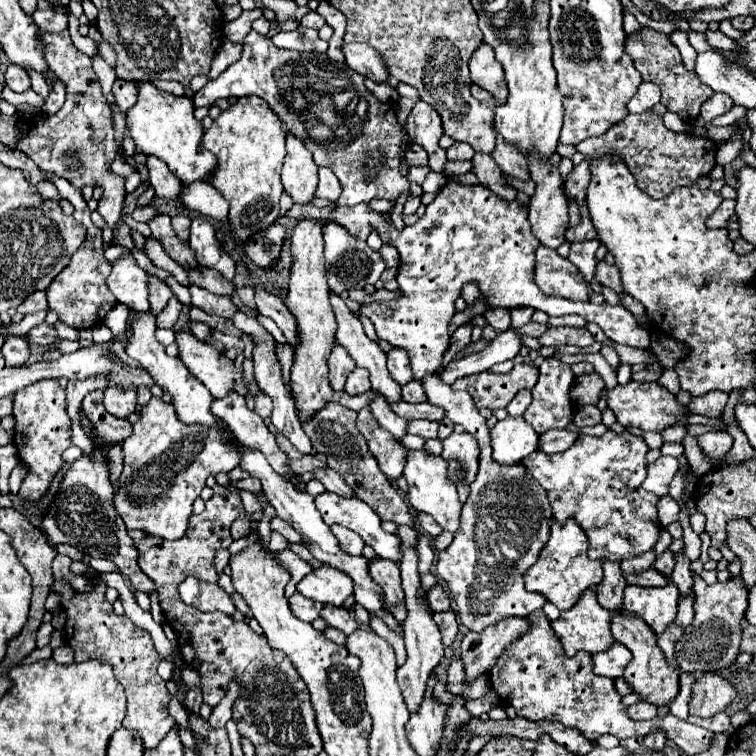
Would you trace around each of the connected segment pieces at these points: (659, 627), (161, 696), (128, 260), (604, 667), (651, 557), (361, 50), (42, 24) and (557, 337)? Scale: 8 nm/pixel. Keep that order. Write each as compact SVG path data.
M675 583L665 587L639 587L627 585L623 607L629 613L641 617L657 635L663 633L677 615L679 605L679 589Z
M57 555L53 559L53 585L51 593L59 593L61 607L65 611L65 641L75 651L75 663L97 659L113 667L115 677L127 693L127 717L123 727L135 731L141 737L145 749L153 749L171 731L175 719L167 711L169 695L165 681L157 673L159 655L147 631L135 627L129 617L115 615L113 605L105 599L105 583L101 577L75 575L71 571L71 559Z
M126 255L113 263L113 271L107 279L111 293L119 303L125 303L129 309L147 311L150 308L148 300L148 276L140 268L133 256Z
M615 643L611 649L593 655L595 673L597 673L597 675L611 677L611 679L623 677L623 671L625 671L625 667L629 665L631 657L633 657L633 655L631 655L631 651L629 651L625 645Z
M651 551L651 553L643 553L639 557L631 557L627 561L621 561L621 569L627 575L631 575L631 573L643 573L643 571L647 571L651 567L653 561L655 561L655 553Z
M343 43L341 49L347 59L347 65L353 71L357 71L373 81L387 81L389 73L387 73L383 59L367 43Z
M37 9L33 13L33 21L45 33L61 33L61 31L67 29L67 15L57 13L53 9L47 9L47 11L39 11Z
M547 327L547 331L539 337L541 345L577 345L577 347L589 347L593 345L591 333L583 327Z

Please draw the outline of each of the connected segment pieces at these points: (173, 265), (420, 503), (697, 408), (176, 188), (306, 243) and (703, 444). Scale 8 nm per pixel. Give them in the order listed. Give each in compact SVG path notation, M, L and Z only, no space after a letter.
M152 237L147 238L145 242L145 254L153 261L155 266L173 274L180 284L186 287L190 285L185 270L166 254L159 241Z
M425 449L419 451L407 451L405 455L407 469L405 469L405 479L409 483L409 501L417 511L429 513L443 529L455 533L459 529L459 513L461 513L461 503L457 497L455 485L447 479L447 465L439 455L431 455Z
M715 391L715 393L707 393L705 397L697 397L693 399L687 409L691 409L691 413L699 413L699 415L707 415L707 417L721 417L723 407L727 405L729 395L723 391Z
M149 155L147 169L149 169L149 179L151 179L151 185L155 187L157 197L161 197L165 201L173 201L179 197L181 181L167 169L167 165L163 161Z
M299 219L291 233L291 279L289 279L289 295L285 305L295 315L299 325L301 343L295 347L295 365L291 369L291 387L297 399L297 415L305 421L311 413L317 413L327 401L337 401L341 405L349 405L349 409L359 411L371 399L371 391L365 395L347 395L345 391L335 391L329 385L327 377L327 357L333 347L335 337L335 315L329 305L329 287L327 287L327 269L323 259L323 231L317 219Z
M707 431L707 433L699 435L697 441L699 441L699 447L705 453L705 457L711 461L721 461L729 453L731 443L733 443L733 439L727 431Z

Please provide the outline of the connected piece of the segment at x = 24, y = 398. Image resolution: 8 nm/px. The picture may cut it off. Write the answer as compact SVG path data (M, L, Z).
M45 379L21 389L13 395L13 417L15 417L15 435L13 443L19 451L19 459L31 467L31 473L21 483L19 495L23 499L39 499L57 469L63 465L61 453L71 445L71 421L65 411L65 389L57 379Z

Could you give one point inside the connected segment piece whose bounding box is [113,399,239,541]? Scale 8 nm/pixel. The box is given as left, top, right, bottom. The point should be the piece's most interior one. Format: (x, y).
(165, 464)

